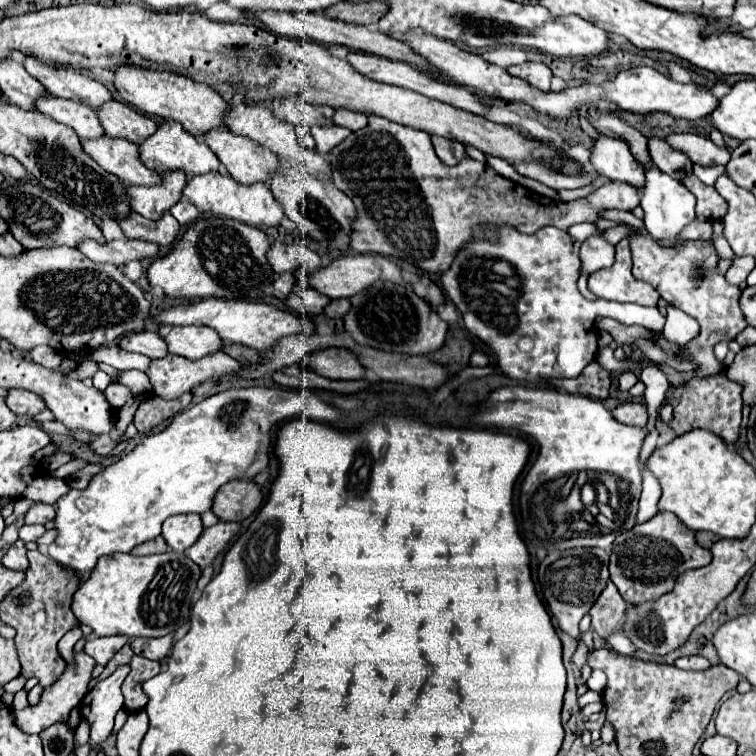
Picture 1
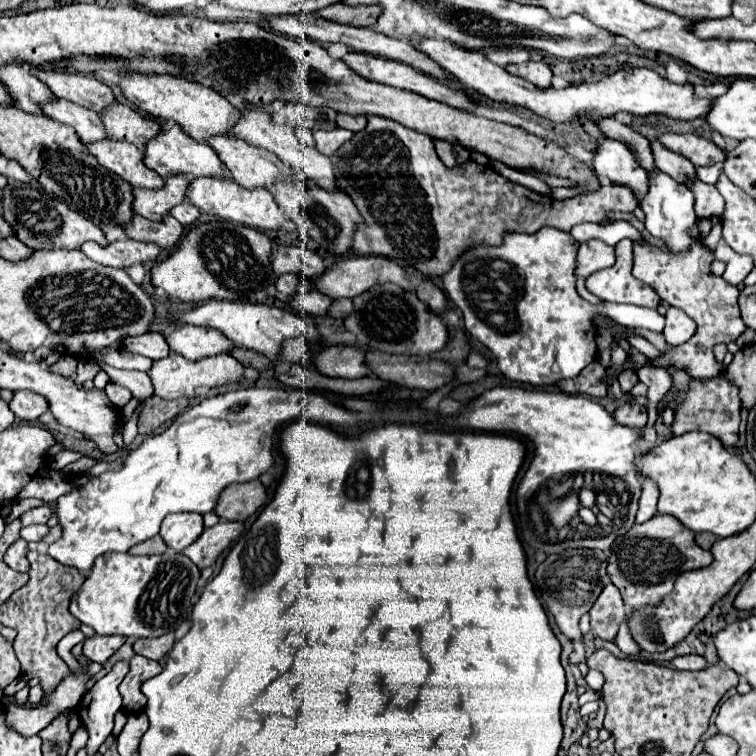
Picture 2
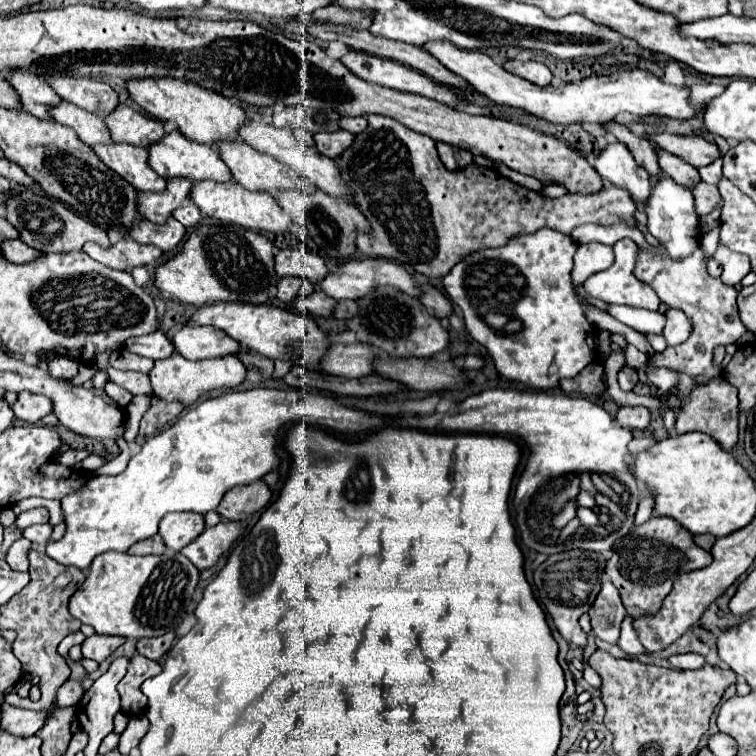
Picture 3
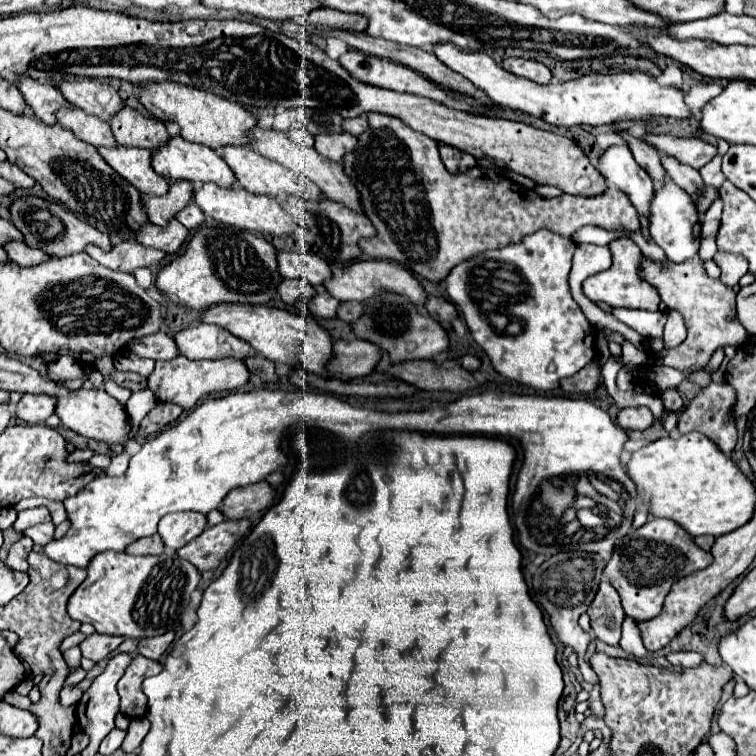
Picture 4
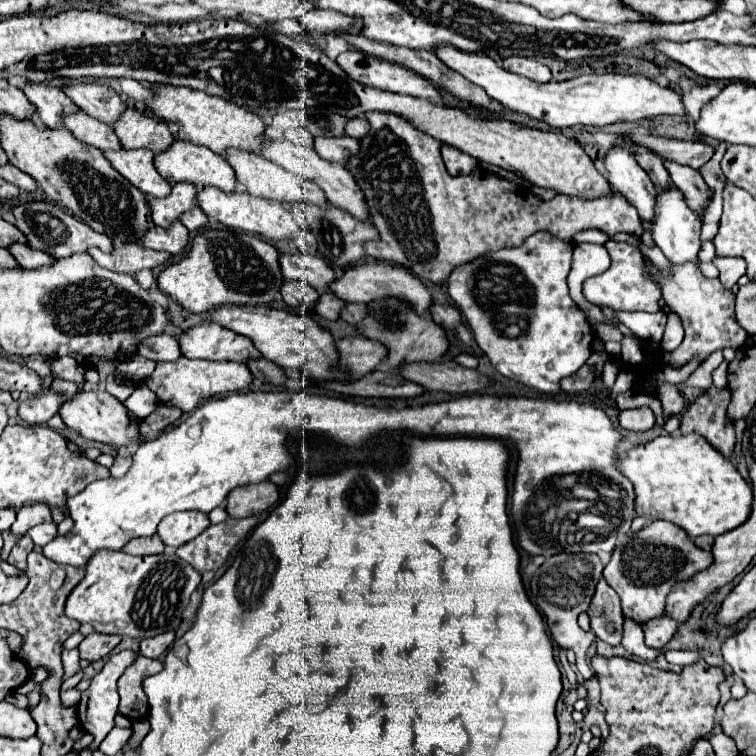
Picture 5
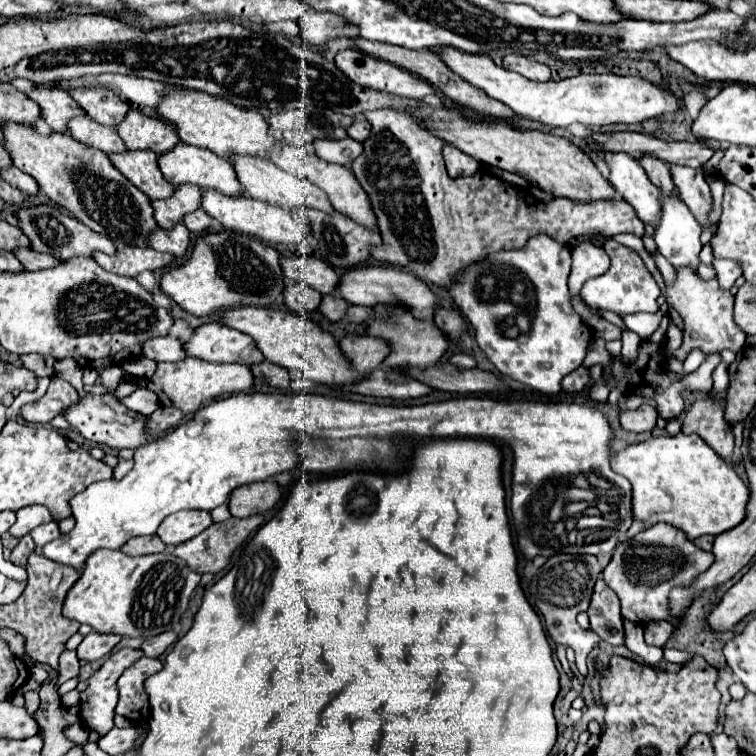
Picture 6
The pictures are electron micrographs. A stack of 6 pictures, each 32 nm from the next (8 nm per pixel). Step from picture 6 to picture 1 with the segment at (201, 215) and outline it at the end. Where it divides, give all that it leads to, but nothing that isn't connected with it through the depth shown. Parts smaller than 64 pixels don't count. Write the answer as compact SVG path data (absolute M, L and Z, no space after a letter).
M180 200L172 210L170 210L170 214L182 224L182 226L188 226L188 224L192 224L198 216L200 216L200 212L198 212L198 208L192 204L192 202L188 202L188 200Z

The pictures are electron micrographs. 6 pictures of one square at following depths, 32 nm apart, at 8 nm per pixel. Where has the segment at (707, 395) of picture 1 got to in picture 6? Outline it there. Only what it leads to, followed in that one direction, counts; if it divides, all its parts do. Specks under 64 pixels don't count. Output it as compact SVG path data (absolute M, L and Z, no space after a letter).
M708 396L708 400L698 400L692 404L692 408L684 414L682 432L698 434L724 460L728 460L732 454L732 428L724 422L724 410L712 400L712 396Z

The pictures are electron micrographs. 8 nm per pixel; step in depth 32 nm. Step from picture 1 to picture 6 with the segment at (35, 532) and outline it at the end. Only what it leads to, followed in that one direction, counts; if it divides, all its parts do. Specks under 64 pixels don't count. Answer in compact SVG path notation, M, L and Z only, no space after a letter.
M52 520L52 522L48 522L48 524L42 524L42 526L38 526L36 530L32 530L32 534L30 534L30 536L34 538L36 546L44 546L44 544L48 544L50 540L56 540L56 538L60 536L58 522L56 522L56 520Z

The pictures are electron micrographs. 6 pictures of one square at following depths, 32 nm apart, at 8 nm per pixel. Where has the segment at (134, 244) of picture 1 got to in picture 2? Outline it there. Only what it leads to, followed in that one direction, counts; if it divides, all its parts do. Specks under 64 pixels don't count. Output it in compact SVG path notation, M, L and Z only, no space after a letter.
M120 240L112 242L106 248L102 248L96 242L84 242L80 248L88 258L92 258L98 264L112 266L112 268L128 268L132 264L144 264L158 258L160 248L156 244L144 244L136 240Z

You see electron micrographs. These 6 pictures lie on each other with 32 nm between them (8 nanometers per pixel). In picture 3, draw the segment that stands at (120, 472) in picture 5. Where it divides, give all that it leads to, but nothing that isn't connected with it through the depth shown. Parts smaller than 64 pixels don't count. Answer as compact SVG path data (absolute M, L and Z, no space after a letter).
M118 438L116 443L120 446L121 452L116 458L112 458L110 462L106 462L106 464L100 468L102 474L120 474L120 472L124 472L126 464L128 464L128 460L130 460L130 452L126 441L123 438Z

